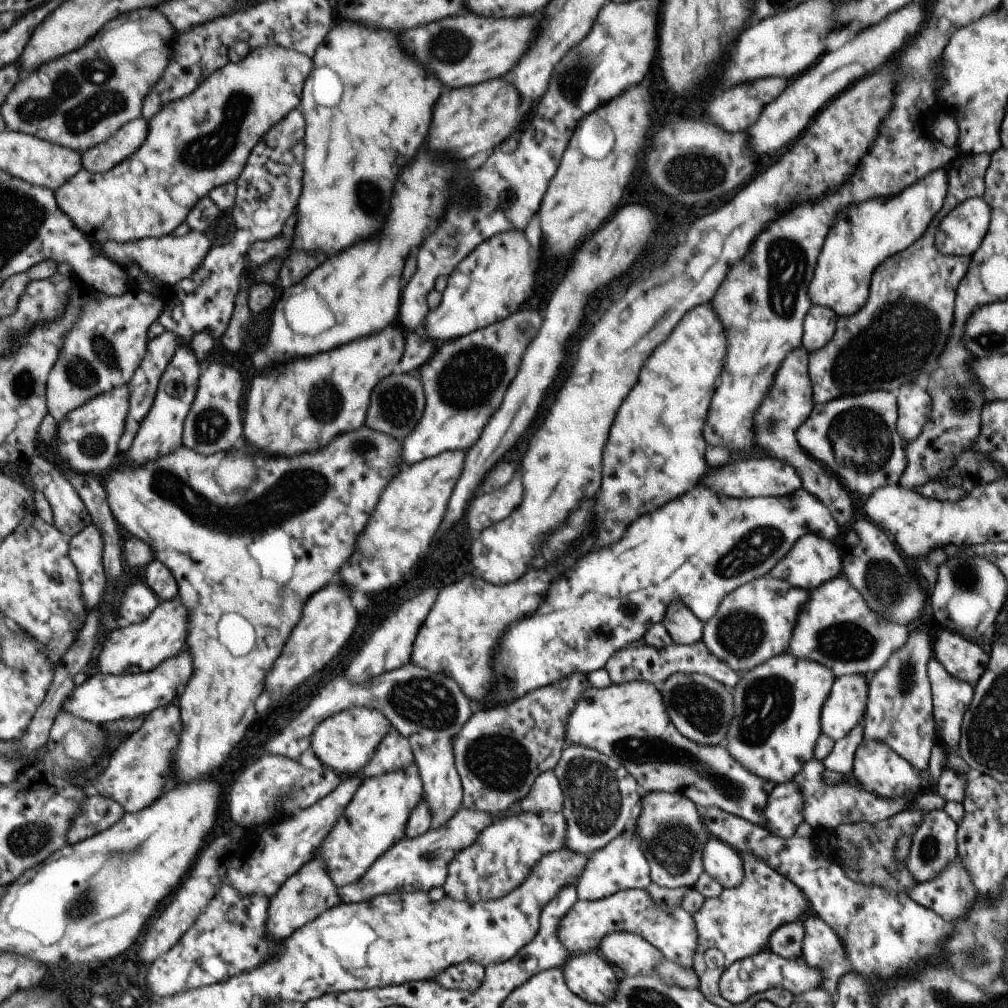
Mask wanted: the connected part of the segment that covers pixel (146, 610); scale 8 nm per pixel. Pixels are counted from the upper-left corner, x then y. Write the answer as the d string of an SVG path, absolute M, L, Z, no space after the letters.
M145 581L132 584L126 589L121 598L120 608L117 610L123 623L133 624L143 622L159 607L159 600Z

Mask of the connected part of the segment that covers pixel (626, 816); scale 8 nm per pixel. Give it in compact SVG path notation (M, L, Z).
M567 743L553 772L563 795L560 813L566 824L564 846L570 851L590 855L633 824L639 804L637 783L617 759L594 748Z

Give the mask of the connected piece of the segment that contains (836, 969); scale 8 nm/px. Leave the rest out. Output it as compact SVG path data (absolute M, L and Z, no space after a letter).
M817 915L807 916L800 923L804 932L801 958L820 972L819 987L835 997L837 981L846 973L843 944Z

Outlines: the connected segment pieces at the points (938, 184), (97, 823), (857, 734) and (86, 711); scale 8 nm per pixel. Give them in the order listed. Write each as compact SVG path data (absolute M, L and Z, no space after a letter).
M937 169L899 194L873 198L863 204L855 204L857 208L847 208L837 214L807 287L810 303L830 308L837 317L855 314L867 300L873 269L891 255L905 250L925 232L933 215L943 204L947 187L944 169Z
M97 794L90 796L80 813L74 818L68 832L68 844L78 843L117 824L126 810L112 798Z
M862 720L840 739L834 741L831 751L821 761L825 770L840 775L849 775L855 749L862 742Z
M183 649L175 658L166 660L154 671L143 673L127 673L125 675L96 674L83 684L75 687L68 701L62 706L62 712L71 713L83 720L90 720L100 725L106 725L119 719L134 719L145 717L161 707L167 707L179 697L179 688L186 686L195 672L192 653Z

